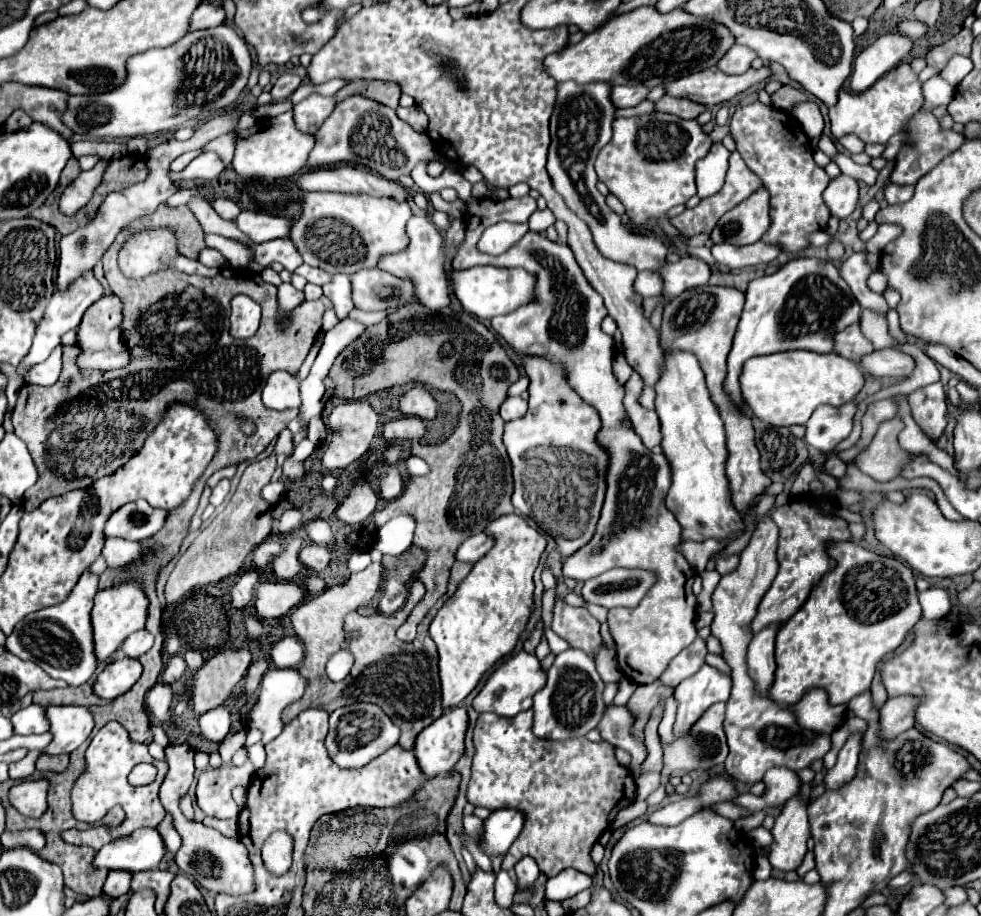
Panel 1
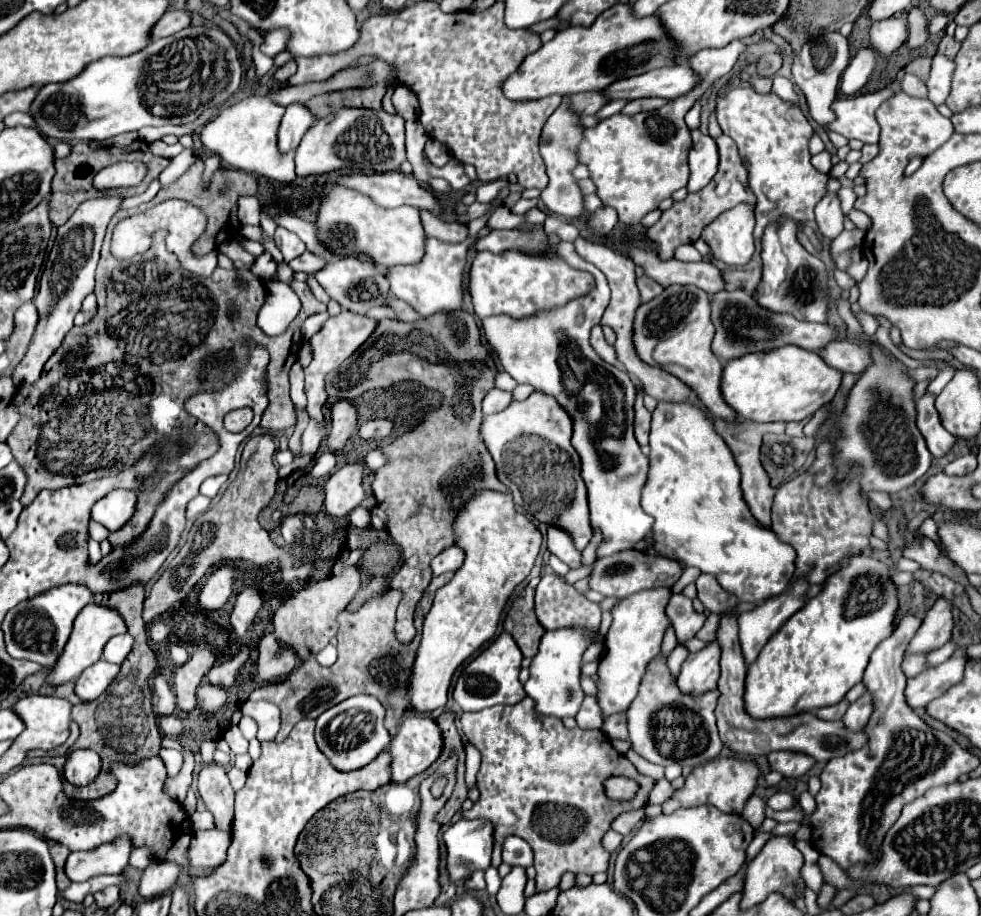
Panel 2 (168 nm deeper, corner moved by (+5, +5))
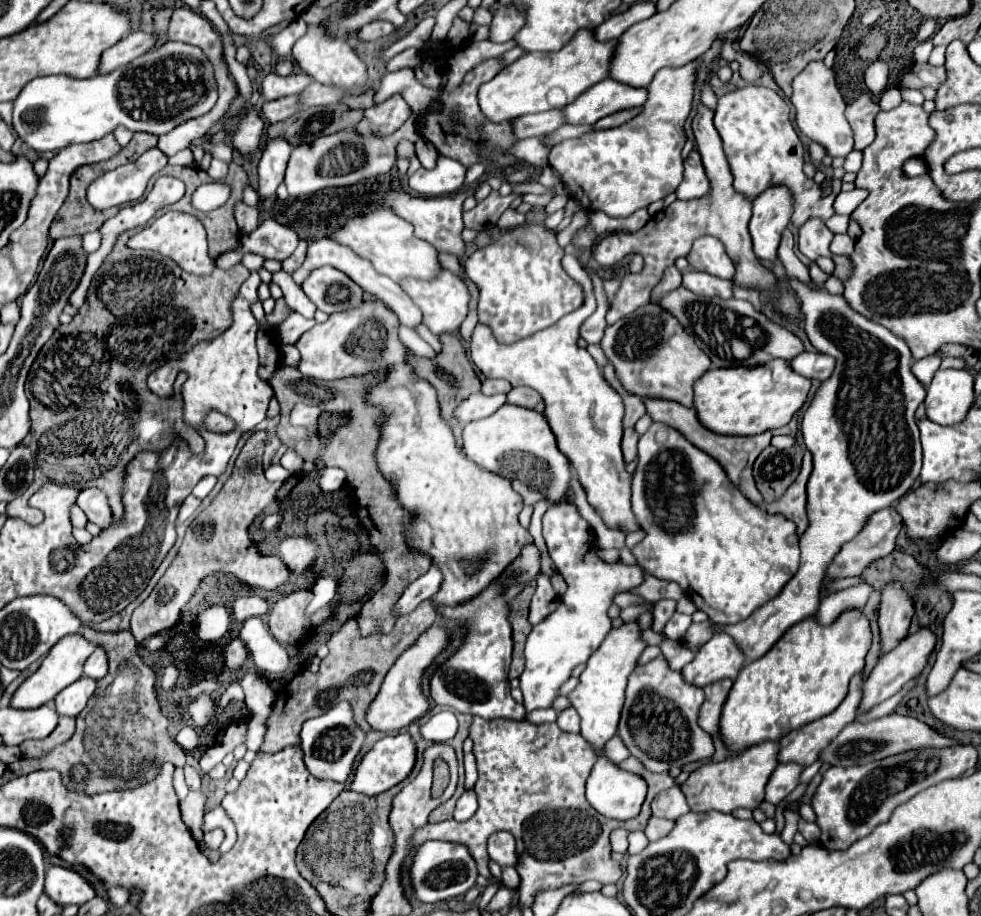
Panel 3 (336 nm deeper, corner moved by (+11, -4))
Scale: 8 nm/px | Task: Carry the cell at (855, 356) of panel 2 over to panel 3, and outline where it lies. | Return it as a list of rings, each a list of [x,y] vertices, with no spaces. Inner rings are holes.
[[[801,352],[797,358],[791,360],[791,368],[801,376],[825,382],[833,374],[835,358],[821,352]]]

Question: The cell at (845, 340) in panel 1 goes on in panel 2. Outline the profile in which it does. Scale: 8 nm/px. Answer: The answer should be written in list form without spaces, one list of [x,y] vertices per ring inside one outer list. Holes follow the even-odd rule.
[[[719,291],[709,295],[711,299],[711,321],[715,325],[715,339],[713,339],[713,353],[719,355],[723,361],[731,361],[743,357],[747,353],[761,353],[777,349],[779,345],[797,345],[807,351],[819,351],[829,341],[835,339],[835,329],[823,323],[809,323],[799,321],[787,313],[771,313],[755,303],[755,299],[745,291]]]

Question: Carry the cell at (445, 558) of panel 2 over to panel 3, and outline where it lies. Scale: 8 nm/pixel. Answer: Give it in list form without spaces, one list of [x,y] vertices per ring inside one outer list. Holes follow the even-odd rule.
[[[433,564],[433,566],[429,568],[429,572],[425,572],[423,578],[417,578],[415,582],[411,582],[411,584],[407,586],[407,590],[403,592],[401,600],[397,602],[393,614],[395,614],[395,616],[403,616],[403,614],[413,612],[423,600],[433,598],[433,596],[439,592],[441,582],[443,582],[443,572]]]

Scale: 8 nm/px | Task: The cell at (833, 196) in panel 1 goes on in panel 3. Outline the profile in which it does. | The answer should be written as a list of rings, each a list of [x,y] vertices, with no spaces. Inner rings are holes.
[[[809,218],[799,228],[799,250],[809,260],[815,260],[819,256],[831,256],[829,252],[831,240],[833,240],[833,232],[825,226],[821,218]]]

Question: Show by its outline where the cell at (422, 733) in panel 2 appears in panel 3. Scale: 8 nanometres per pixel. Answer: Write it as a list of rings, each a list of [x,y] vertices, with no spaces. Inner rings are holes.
[[[401,730],[399,734],[385,736],[365,754],[365,758],[361,760],[361,764],[355,770],[355,778],[349,788],[353,792],[365,794],[365,796],[377,796],[389,788],[397,786],[399,782],[403,782],[411,774],[415,760],[417,760],[417,746],[415,746],[413,736],[407,730]]]

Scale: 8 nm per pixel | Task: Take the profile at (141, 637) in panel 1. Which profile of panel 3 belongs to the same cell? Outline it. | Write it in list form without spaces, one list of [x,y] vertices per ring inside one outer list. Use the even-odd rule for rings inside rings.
[[[97,648],[85,662],[85,676],[101,680],[109,670],[109,658],[105,648]]]

